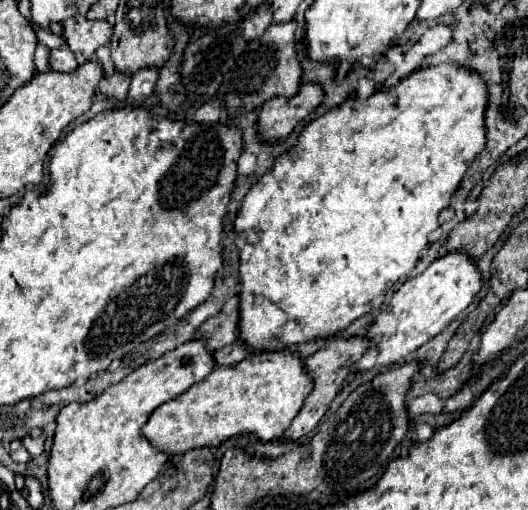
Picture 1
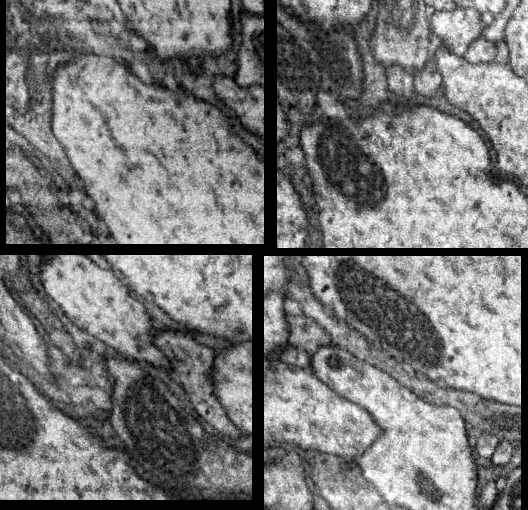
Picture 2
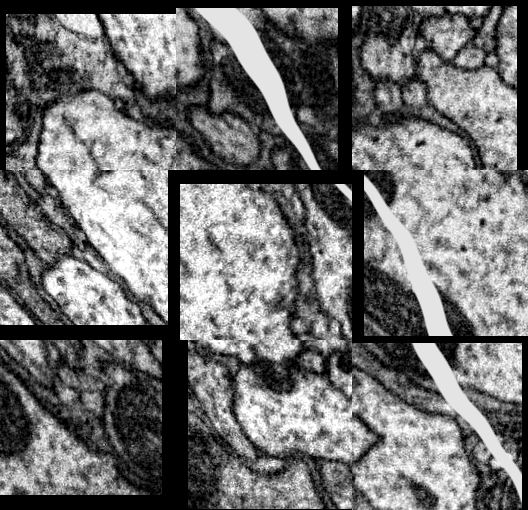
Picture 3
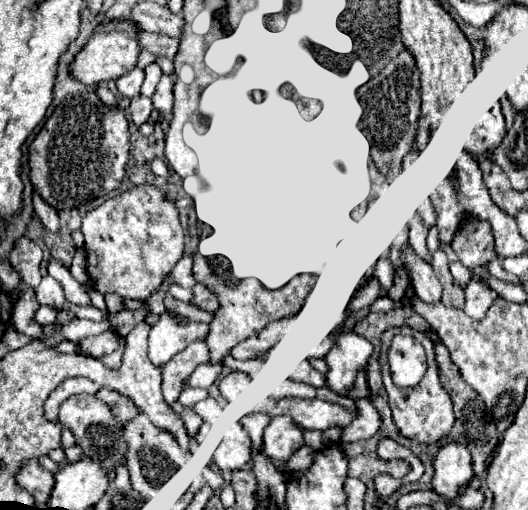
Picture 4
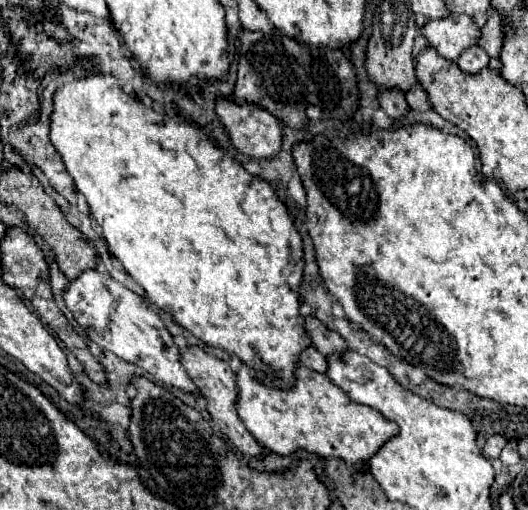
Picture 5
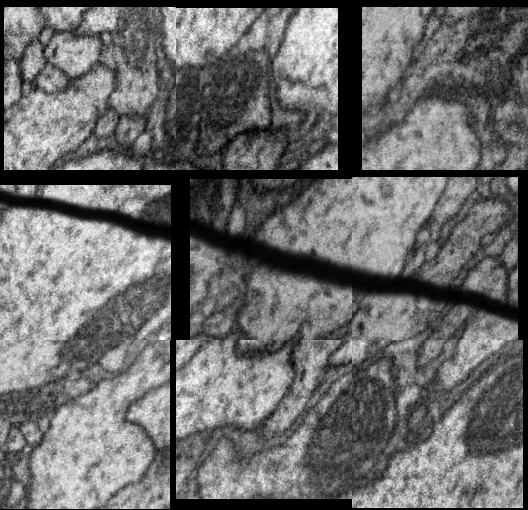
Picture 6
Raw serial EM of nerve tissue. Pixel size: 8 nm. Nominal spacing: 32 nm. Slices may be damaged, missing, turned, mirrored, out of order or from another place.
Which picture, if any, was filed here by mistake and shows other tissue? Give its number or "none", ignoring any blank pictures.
4

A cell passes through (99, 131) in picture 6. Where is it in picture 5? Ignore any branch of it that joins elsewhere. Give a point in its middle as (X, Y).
(416, 98)

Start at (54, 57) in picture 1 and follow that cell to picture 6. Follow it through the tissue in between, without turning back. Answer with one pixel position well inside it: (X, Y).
(50, 80)

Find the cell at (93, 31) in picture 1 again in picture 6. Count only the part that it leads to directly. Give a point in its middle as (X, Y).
(74, 56)

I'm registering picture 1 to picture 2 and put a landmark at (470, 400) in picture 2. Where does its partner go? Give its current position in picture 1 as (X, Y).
(50, 399)

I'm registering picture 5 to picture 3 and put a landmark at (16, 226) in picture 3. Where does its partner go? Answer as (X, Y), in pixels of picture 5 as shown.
(38, 232)

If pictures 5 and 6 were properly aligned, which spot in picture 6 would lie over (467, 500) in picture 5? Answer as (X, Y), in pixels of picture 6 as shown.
(58, 487)

